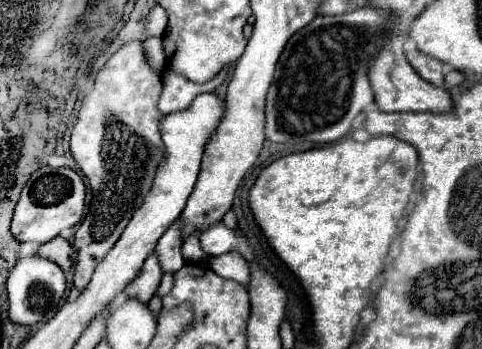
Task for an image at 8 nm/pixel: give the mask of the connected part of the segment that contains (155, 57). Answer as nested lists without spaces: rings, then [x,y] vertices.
[[[161,37],[145,39],[143,47],[145,47],[145,57],[151,67],[165,67],[165,53],[161,53]]]

